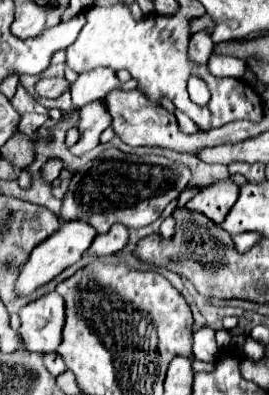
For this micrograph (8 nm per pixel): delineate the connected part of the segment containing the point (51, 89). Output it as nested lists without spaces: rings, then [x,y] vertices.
[[[41,77],[35,85],[35,93],[39,97],[59,97],[67,89],[67,79],[47,79]]]

